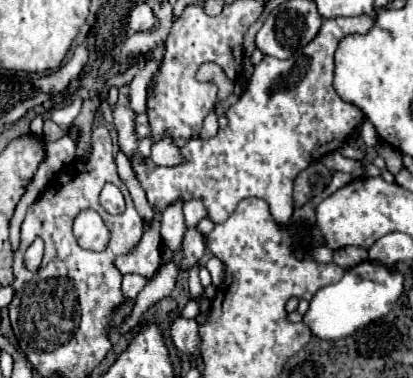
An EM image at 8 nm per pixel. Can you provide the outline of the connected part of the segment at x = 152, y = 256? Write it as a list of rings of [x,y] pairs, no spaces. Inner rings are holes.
[[[154,209],[154,219],[144,221],[144,235],[136,249],[126,255],[120,255],[114,265],[126,275],[136,273],[146,277],[148,281],[154,279],[160,263],[162,263],[162,237],[160,237],[160,219],[162,209]]]

